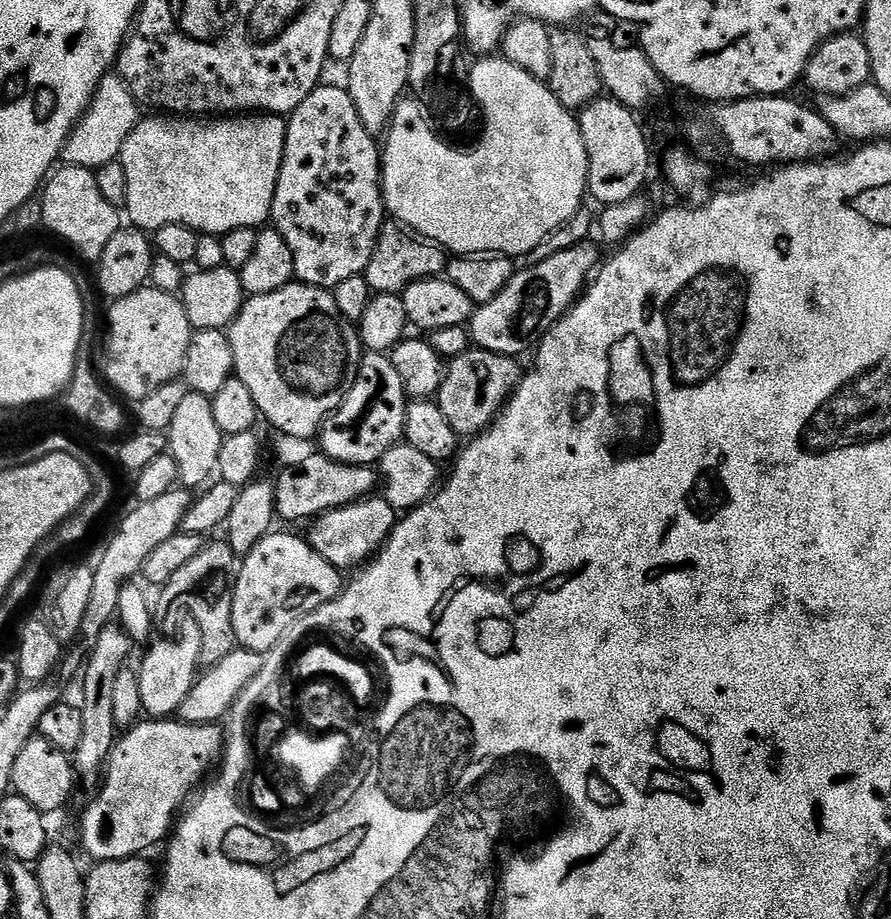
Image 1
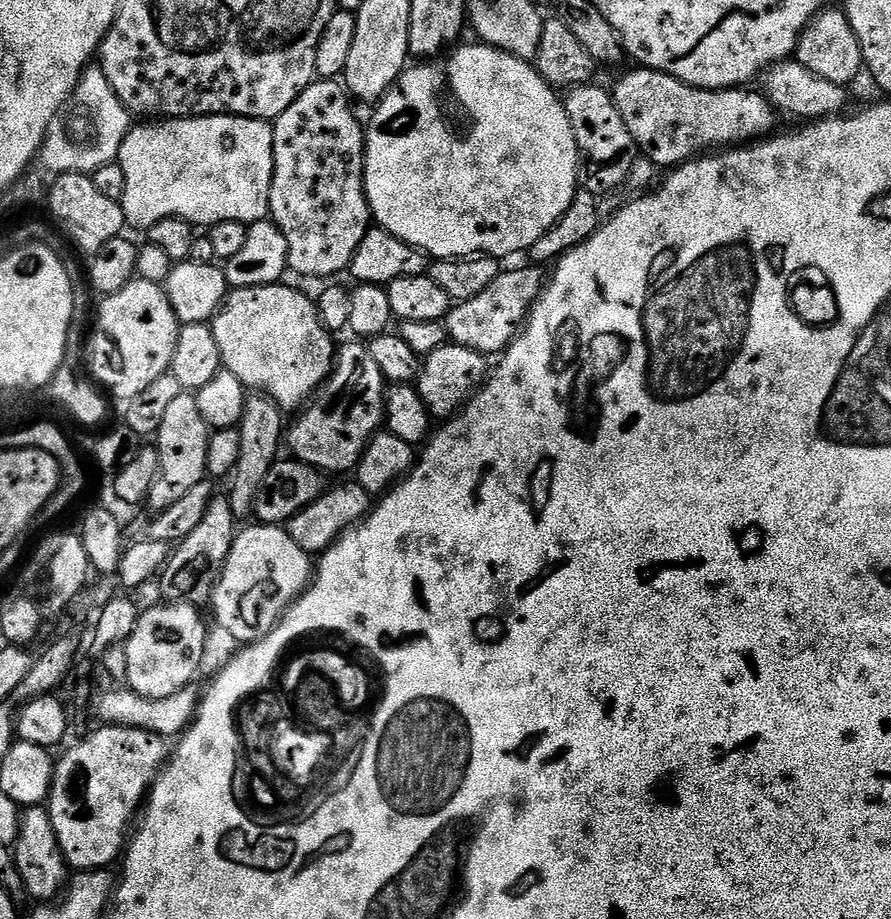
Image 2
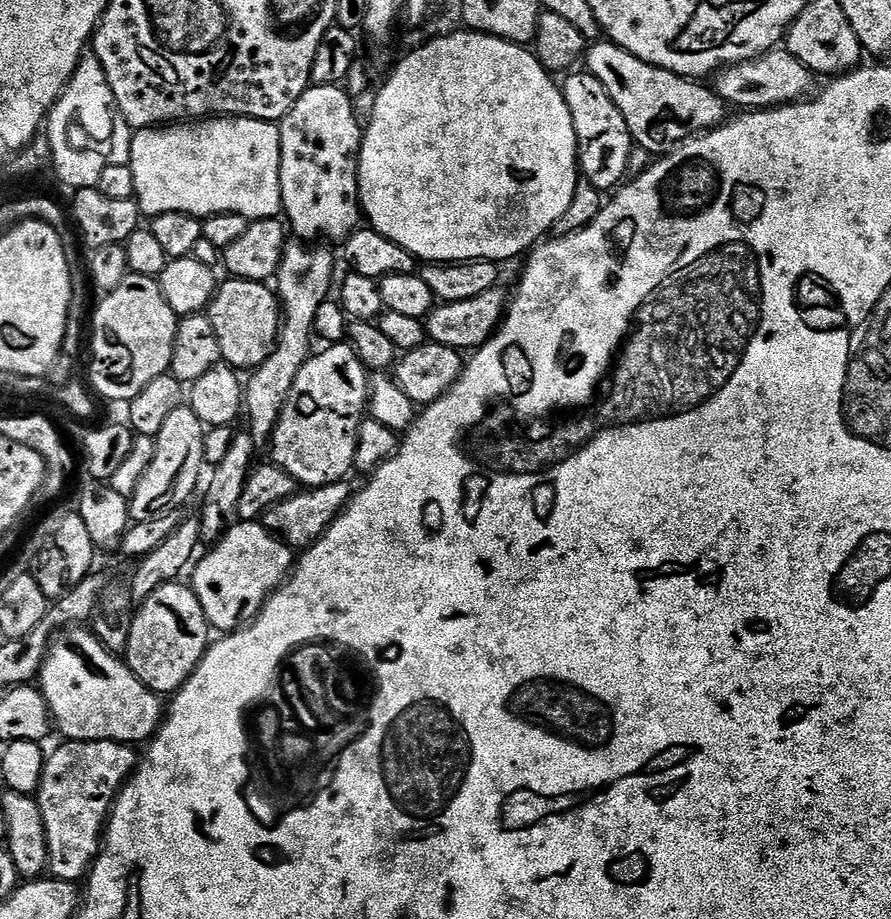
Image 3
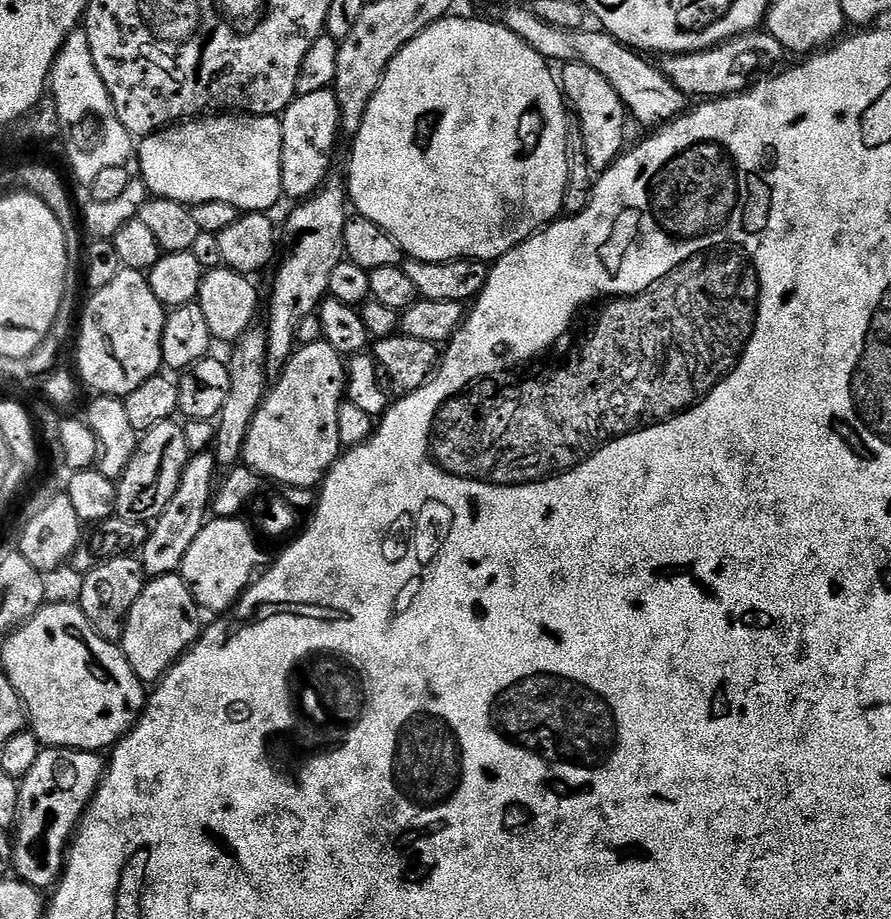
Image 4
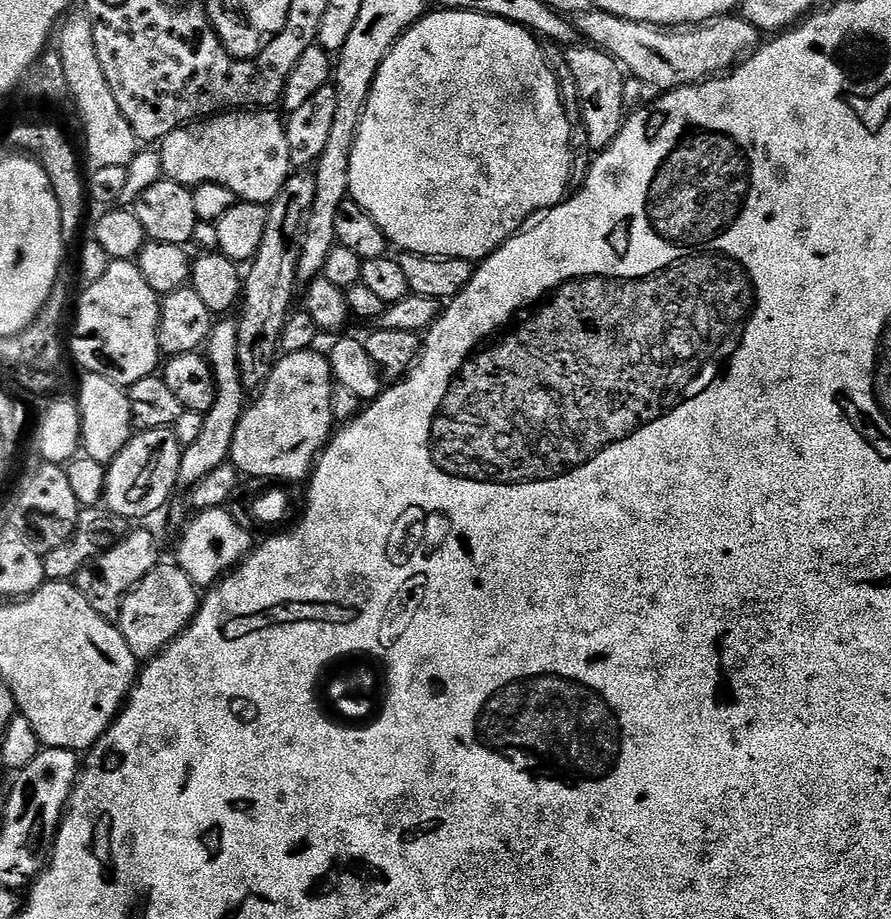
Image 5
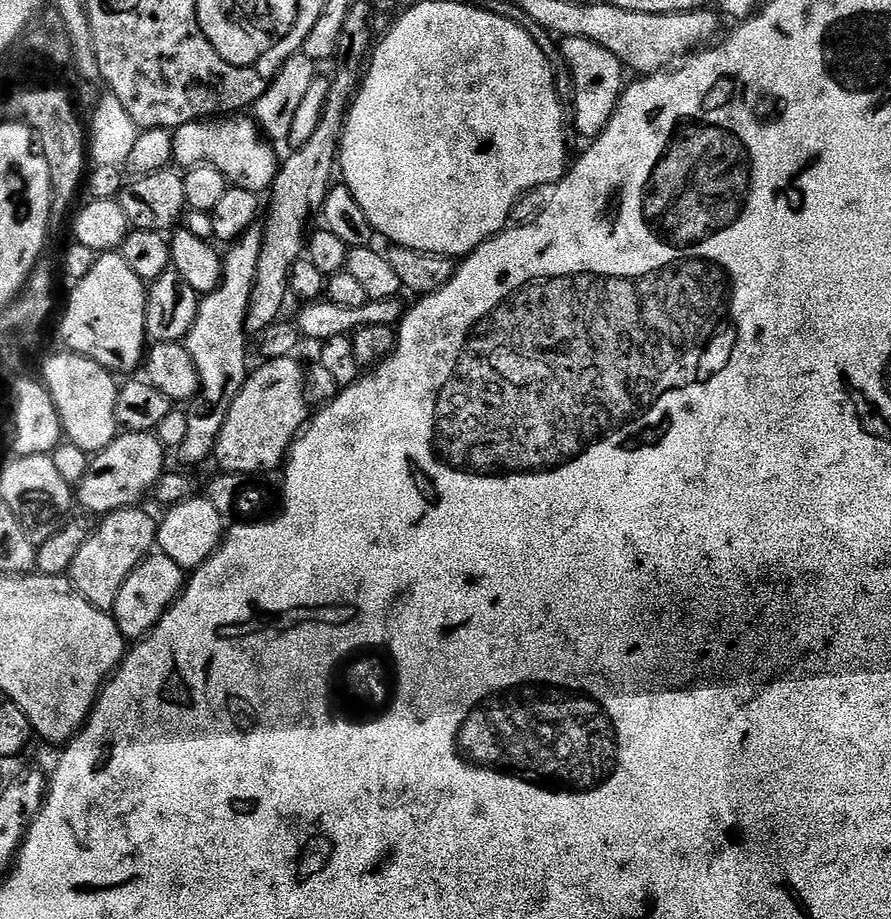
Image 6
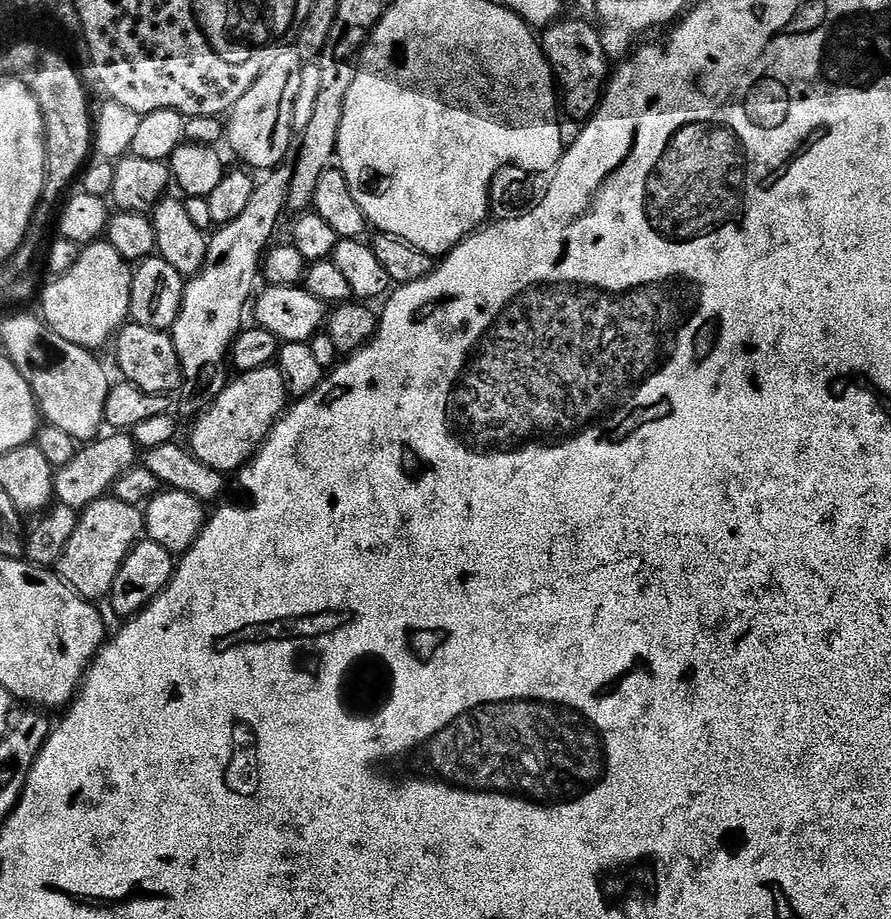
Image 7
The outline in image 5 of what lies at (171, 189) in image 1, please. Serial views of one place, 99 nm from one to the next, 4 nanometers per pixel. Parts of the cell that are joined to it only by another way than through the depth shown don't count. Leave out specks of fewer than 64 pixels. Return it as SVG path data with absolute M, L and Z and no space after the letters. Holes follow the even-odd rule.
M229 110L211 118L201 119L185 127L176 128L165 136L159 145L163 175L179 184L217 184L226 186L236 195L237 201L250 204L272 203L288 183L288 171L294 168L290 158L290 146L286 142L286 124L272 110Z

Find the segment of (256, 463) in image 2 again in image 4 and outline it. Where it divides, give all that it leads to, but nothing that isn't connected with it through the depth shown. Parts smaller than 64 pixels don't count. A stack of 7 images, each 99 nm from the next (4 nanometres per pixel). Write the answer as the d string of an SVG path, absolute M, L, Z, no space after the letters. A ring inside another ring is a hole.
M329 178L324 181L323 188L314 196L309 196L303 202L295 205L296 209L288 216L282 232L288 235L288 249L279 257L280 269L276 272L276 277L272 280L272 298L268 302L268 321L266 327L268 330L268 371L272 374L283 372L285 364L291 358L293 352L298 347L296 331L298 326L308 316L313 315L324 303L328 296L328 287L330 286L330 274L338 262L345 259L344 254L344 227L347 226L350 219L349 213L344 213L344 204L346 208L346 184L343 179Z

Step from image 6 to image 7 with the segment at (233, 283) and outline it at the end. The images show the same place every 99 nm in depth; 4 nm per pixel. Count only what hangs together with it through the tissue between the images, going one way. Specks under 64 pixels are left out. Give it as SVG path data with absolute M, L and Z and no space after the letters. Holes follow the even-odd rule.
M281 166L269 171L265 175L268 177L257 183L246 210L234 222L217 227L211 233L208 240L208 259L204 267L199 275L191 277L185 283L182 310L178 316L178 322L170 329L170 335L174 342L174 350L178 350L180 369L184 374L183 383L189 384L188 392L193 396L192 404L196 410L207 410L222 394L225 386L230 383L228 372L230 373L229 360L232 346L245 327L244 315L247 312L249 315L250 305L257 295L256 279L258 281L261 279L262 261L270 245L277 239L275 236L280 228L280 219L288 208L288 191L292 185L292 173L291 167Z

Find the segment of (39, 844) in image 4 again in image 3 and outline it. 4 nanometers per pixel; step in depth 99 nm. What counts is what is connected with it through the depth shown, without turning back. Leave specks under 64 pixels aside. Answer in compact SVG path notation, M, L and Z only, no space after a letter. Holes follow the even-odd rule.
M82 740L79 742L64 742L61 743L61 748L56 748L45 759L44 774L40 779L40 790L38 793L38 803L42 810L42 818L46 826L46 838L48 839L48 866L51 875L58 880L70 880L80 882L87 877L95 859L100 855L102 841L104 838L104 830L108 822L108 813L111 812L113 804L116 802L116 797L120 795L121 788L128 782L129 776L136 770L138 763L138 752L133 745L119 744L118 742L110 742L109 740Z

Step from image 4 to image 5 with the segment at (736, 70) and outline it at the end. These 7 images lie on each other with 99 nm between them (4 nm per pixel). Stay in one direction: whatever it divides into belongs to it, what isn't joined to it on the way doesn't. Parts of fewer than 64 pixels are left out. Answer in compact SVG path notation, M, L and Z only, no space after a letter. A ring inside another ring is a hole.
M593 10L575 17L574 27L583 39L584 36L588 39L585 41L589 45L613 56L629 77L637 76L642 83L660 88L656 90L681 88L683 84L699 84L715 77L731 69L762 40L758 29L740 14L716 16L691 26L661 26L623 20L609 12Z

